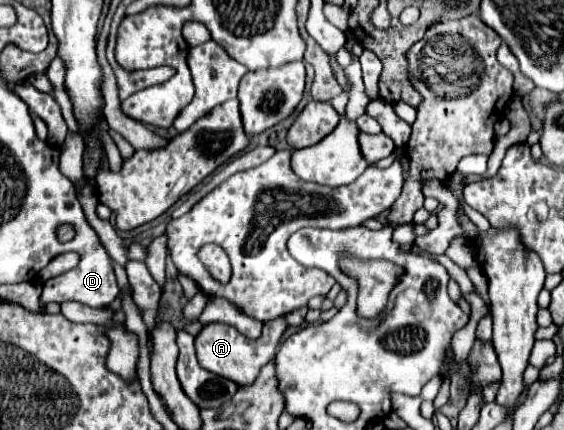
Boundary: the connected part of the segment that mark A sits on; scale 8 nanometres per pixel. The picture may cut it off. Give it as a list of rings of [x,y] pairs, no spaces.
[[[278,317],[274,321],[266,323],[266,331],[264,335],[260,335],[258,339],[248,339],[244,337],[240,331],[236,331],[236,327],[230,327],[226,323],[208,323],[202,327],[202,331],[196,335],[196,355],[198,355],[198,363],[206,369],[212,371],[220,377],[226,377],[238,385],[250,385],[260,369],[270,363],[276,357],[278,351],[278,343],[286,331],[288,323],[286,317]]]

